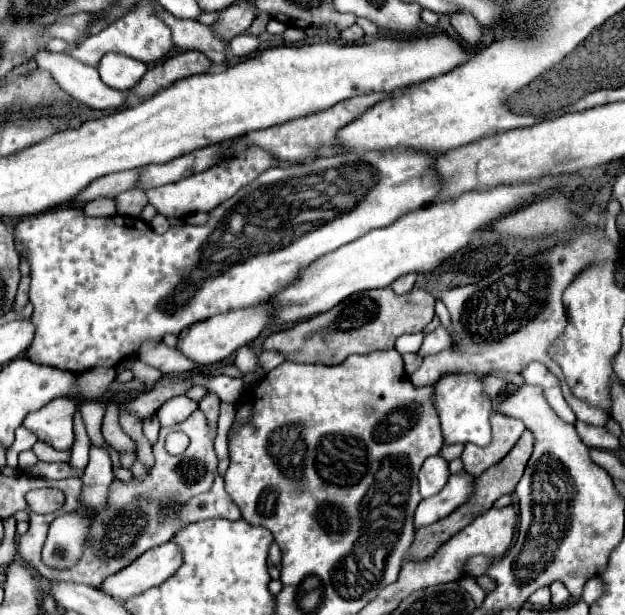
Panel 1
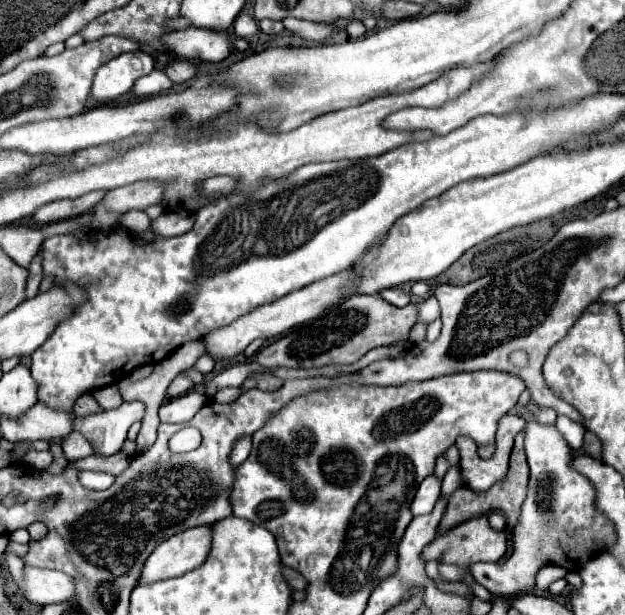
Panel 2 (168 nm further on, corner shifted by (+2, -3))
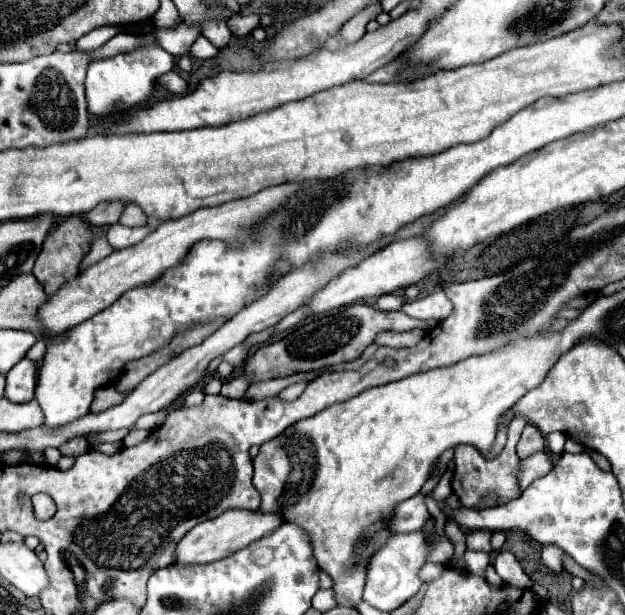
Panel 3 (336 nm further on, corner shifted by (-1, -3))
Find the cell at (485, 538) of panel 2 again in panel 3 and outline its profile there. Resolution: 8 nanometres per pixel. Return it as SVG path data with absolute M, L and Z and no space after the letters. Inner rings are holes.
M473 529L465 535L467 551L487 551L491 553L491 531L489 529Z

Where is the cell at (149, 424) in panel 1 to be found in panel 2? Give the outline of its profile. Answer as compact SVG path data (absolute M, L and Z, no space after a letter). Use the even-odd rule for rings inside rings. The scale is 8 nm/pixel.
M124 401L120 407L100 411L86 417L74 417L72 431L82 433L98 455L114 455L126 441L132 423L144 417L146 405L142 401Z

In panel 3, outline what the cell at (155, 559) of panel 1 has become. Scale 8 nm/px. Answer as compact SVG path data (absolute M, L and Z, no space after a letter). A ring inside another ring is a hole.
M229 509L221 513L215 519L207 519L199 525L195 525L175 547L173 563L175 565L189 565L189 563L213 563L217 559L229 557L231 553L239 551L241 547L247 547L253 539L259 539L273 531L277 525L281 525L283 519L273 513L261 513L261 511L247 511L247 509Z

